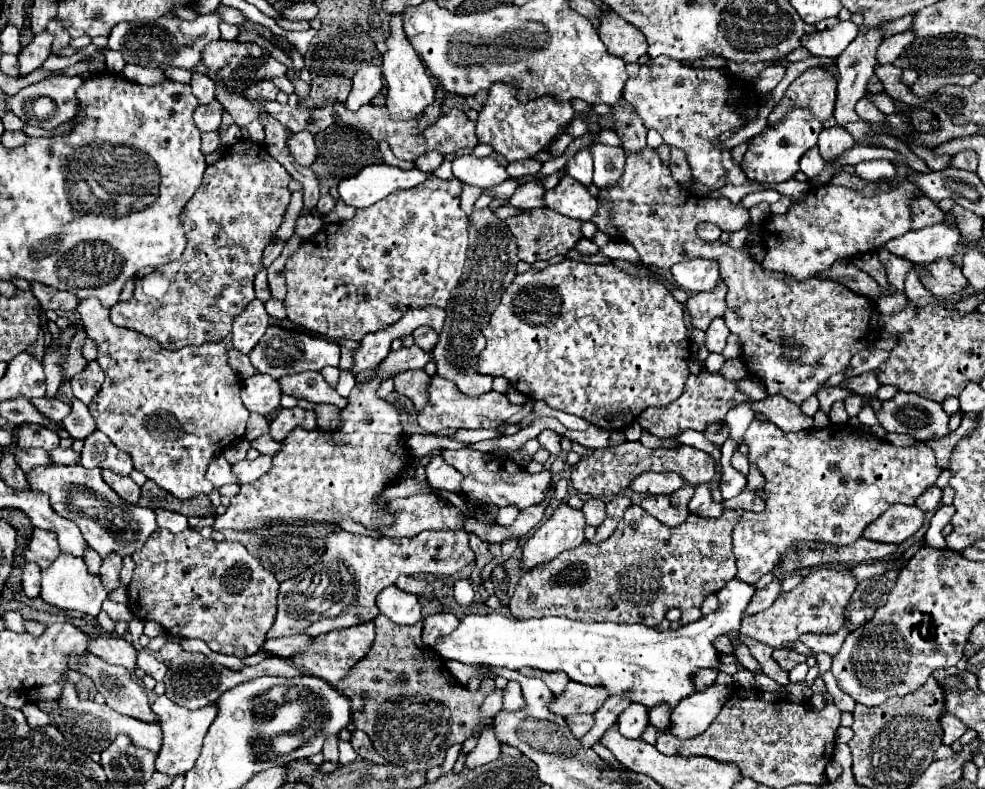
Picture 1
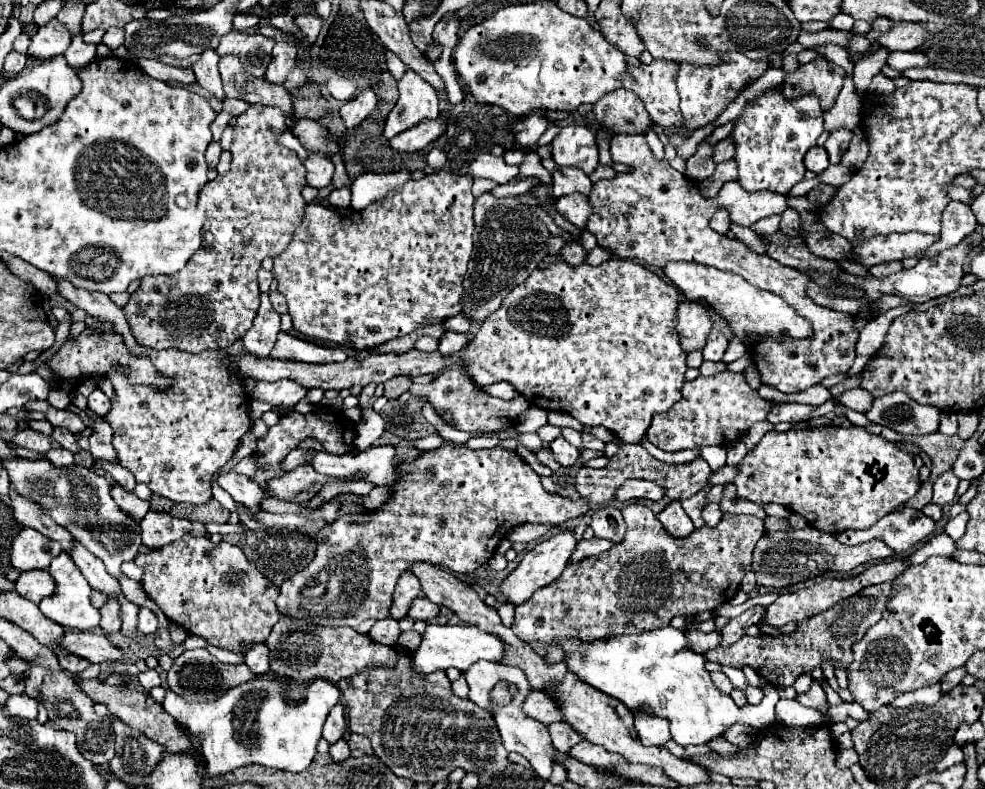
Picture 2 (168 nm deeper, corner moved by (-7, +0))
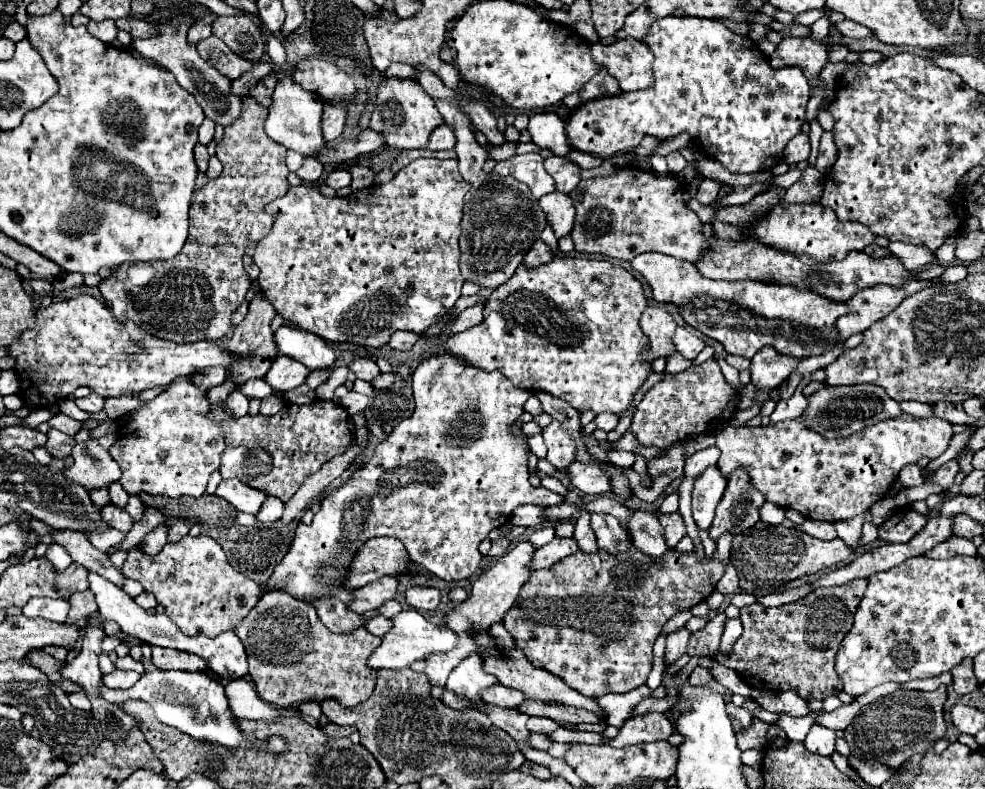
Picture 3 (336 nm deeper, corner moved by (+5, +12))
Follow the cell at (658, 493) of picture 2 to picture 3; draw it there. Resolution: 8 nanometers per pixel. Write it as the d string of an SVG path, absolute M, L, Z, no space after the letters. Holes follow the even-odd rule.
M571 464L565 468L569 482L573 488L581 490L583 494L607 494L611 492L611 484L607 484L607 476L603 476L603 470L589 464Z

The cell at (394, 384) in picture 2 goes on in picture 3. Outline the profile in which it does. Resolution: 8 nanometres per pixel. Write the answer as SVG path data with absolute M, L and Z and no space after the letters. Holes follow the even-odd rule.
M357 358L357 360L353 360L353 362L349 364L349 370L351 370L357 378L367 380L367 382L381 374L379 368L377 368L377 364L375 364L375 360L371 360L371 358Z

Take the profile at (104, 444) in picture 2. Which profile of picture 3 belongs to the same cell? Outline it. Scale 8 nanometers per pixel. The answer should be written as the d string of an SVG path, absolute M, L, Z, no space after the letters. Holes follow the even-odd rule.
M93 438L77 444L73 448L75 464L65 468L63 474L67 480L83 486L87 492L97 488L109 488L113 482L121 480L121 470L107 450L103 450Z

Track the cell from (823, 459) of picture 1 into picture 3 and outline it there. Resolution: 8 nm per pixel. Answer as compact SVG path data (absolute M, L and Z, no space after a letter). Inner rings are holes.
M899 414L897 418L873 424L871 428L865 428L863 432L857 432L849 438L839 440L825 440L823 436L803 428L799 420L791 420L789 424L775 424L775 426L759 426L759 428L733 428L733 426L721 426L715 432L717 448L721 450L719 458L719 470L723 476L729 476L735 466L745 466L751 484L767 496L769 502L775 502L781 508L793 508L801 512L805 518L811 520L823 520L823 522L839 522L849 520L857 514L867 512L875 502L883 500L891 486L897 480L897 474L903 466L919 462L919 458L938 458L949 448L949 442L953 438L951 422L941 420L937 416L911 416L911 414Z

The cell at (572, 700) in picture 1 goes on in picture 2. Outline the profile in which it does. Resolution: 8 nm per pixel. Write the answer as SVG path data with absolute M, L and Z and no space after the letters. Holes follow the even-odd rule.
M531 692L531 696L527 696L525 704L523 704L523 712L527 712L527 716L535 718L535 720L543 720L545 724L553 724L553 722L561 722L563 720L563 712L561 706L557 704L557 700L553 698L551 692Z

